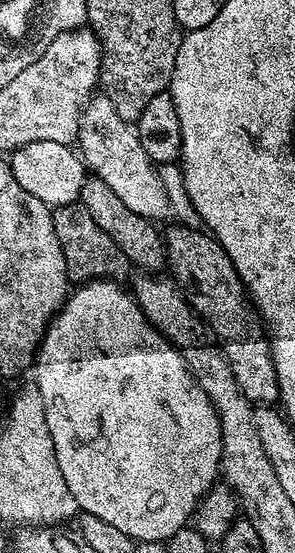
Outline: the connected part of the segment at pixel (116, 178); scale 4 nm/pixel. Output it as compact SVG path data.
M95 95L86 104L80 119L76 145L87 170L93 176L104 179L109 189L124 202L124 207L155 223L162 223L165 217L167 219L171 216L167 192L164 191L158 174L158 165L151 161L148 151L144 151L137 128L116 115L116 107L105 95Z

